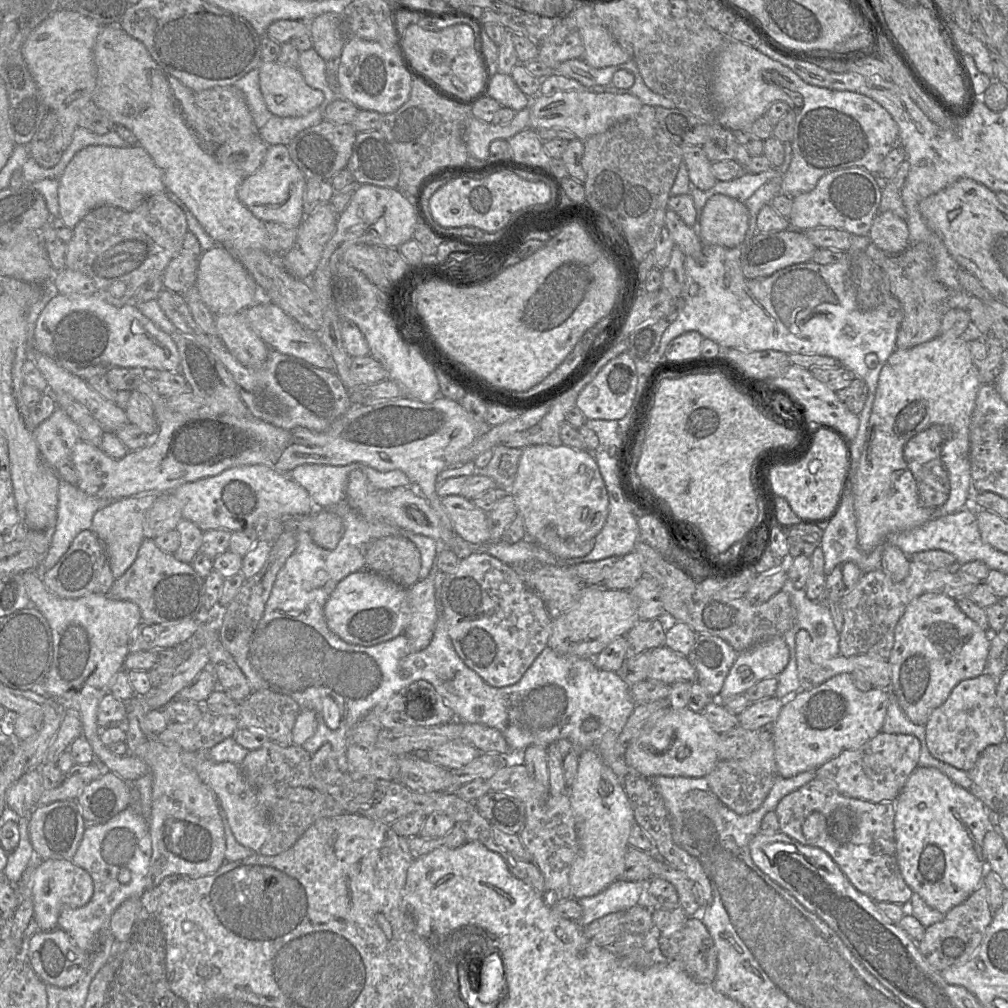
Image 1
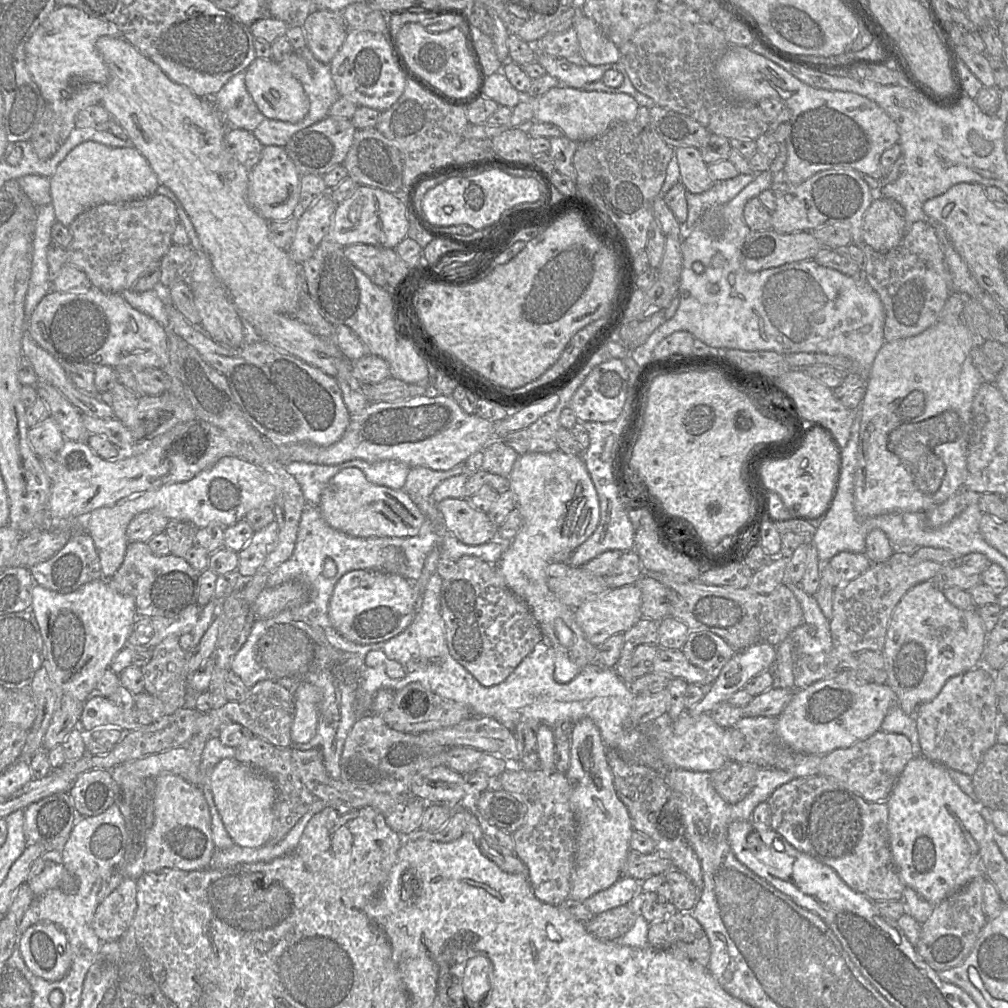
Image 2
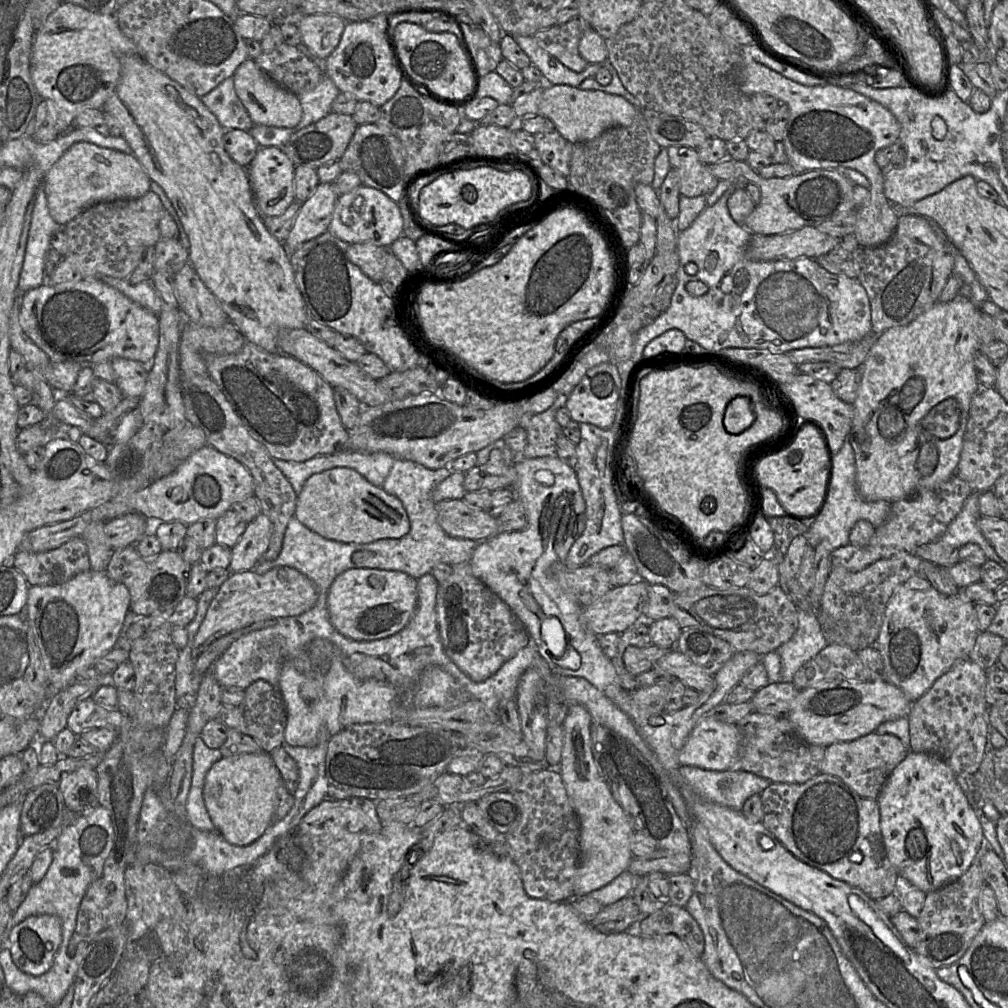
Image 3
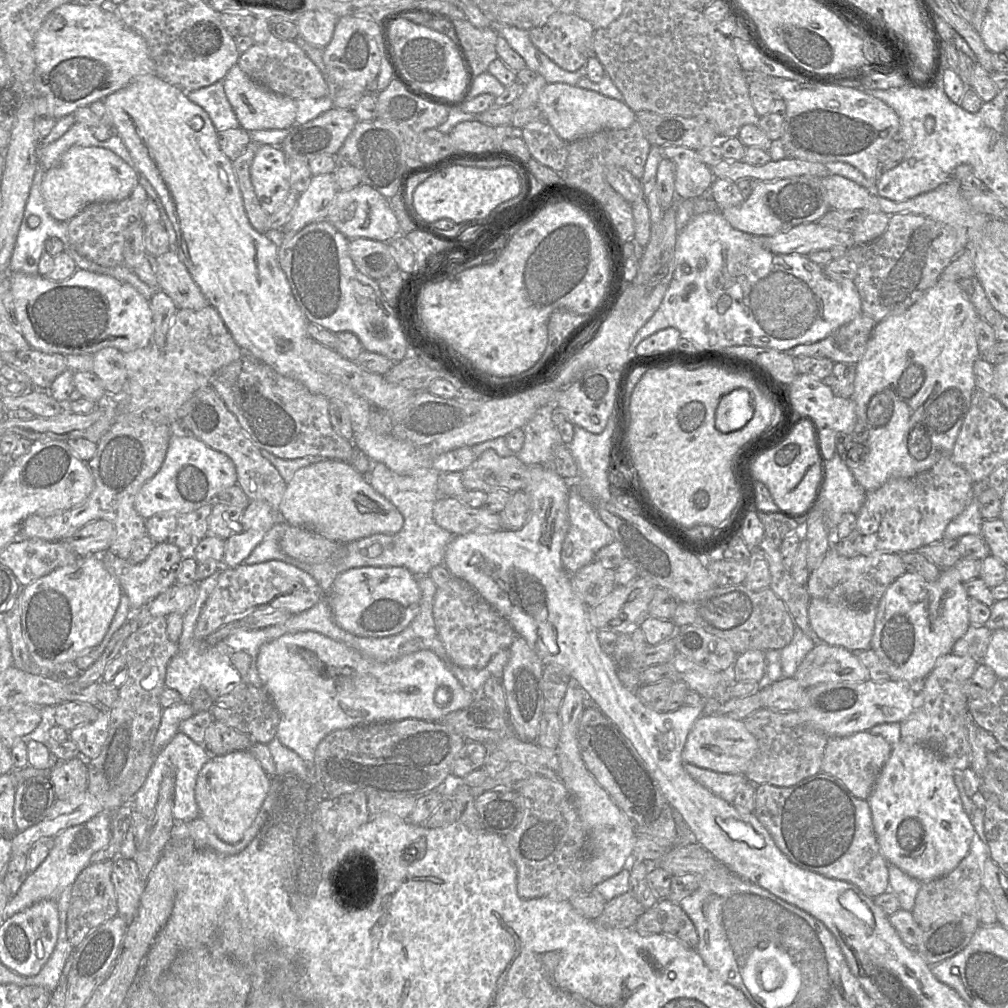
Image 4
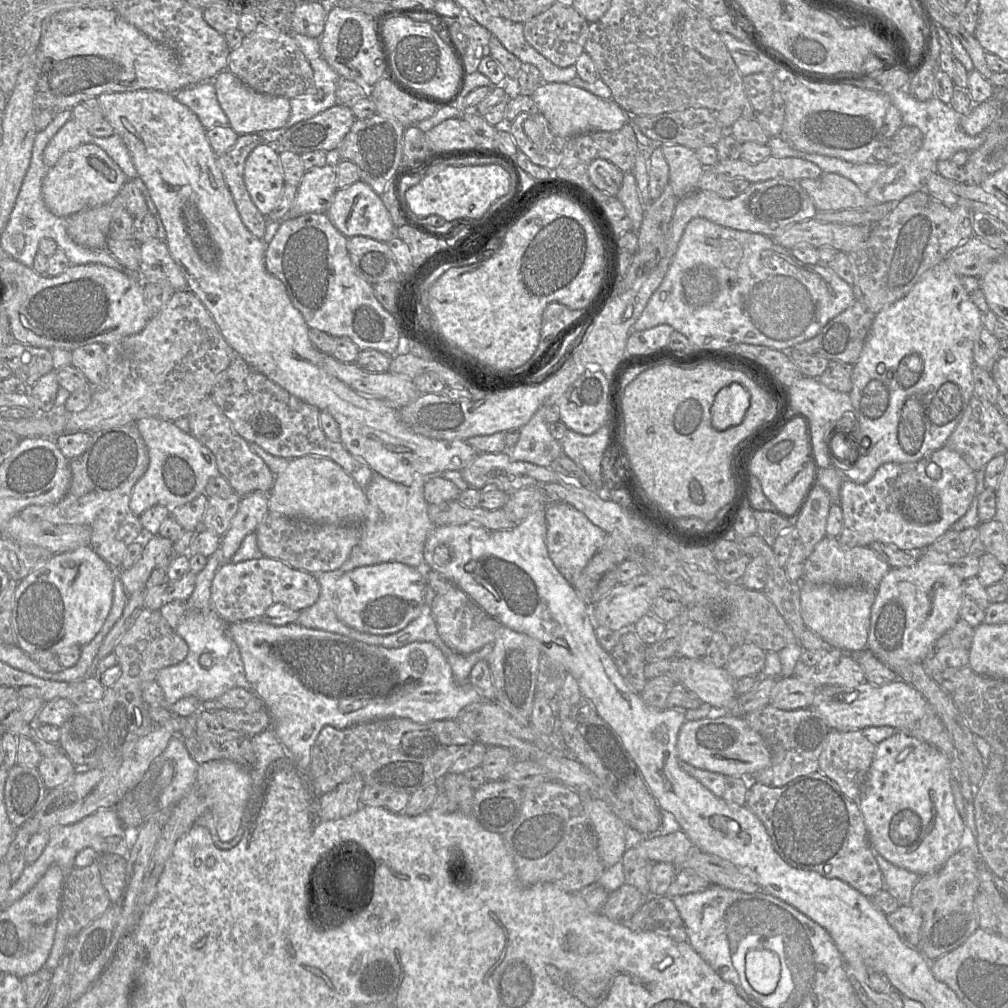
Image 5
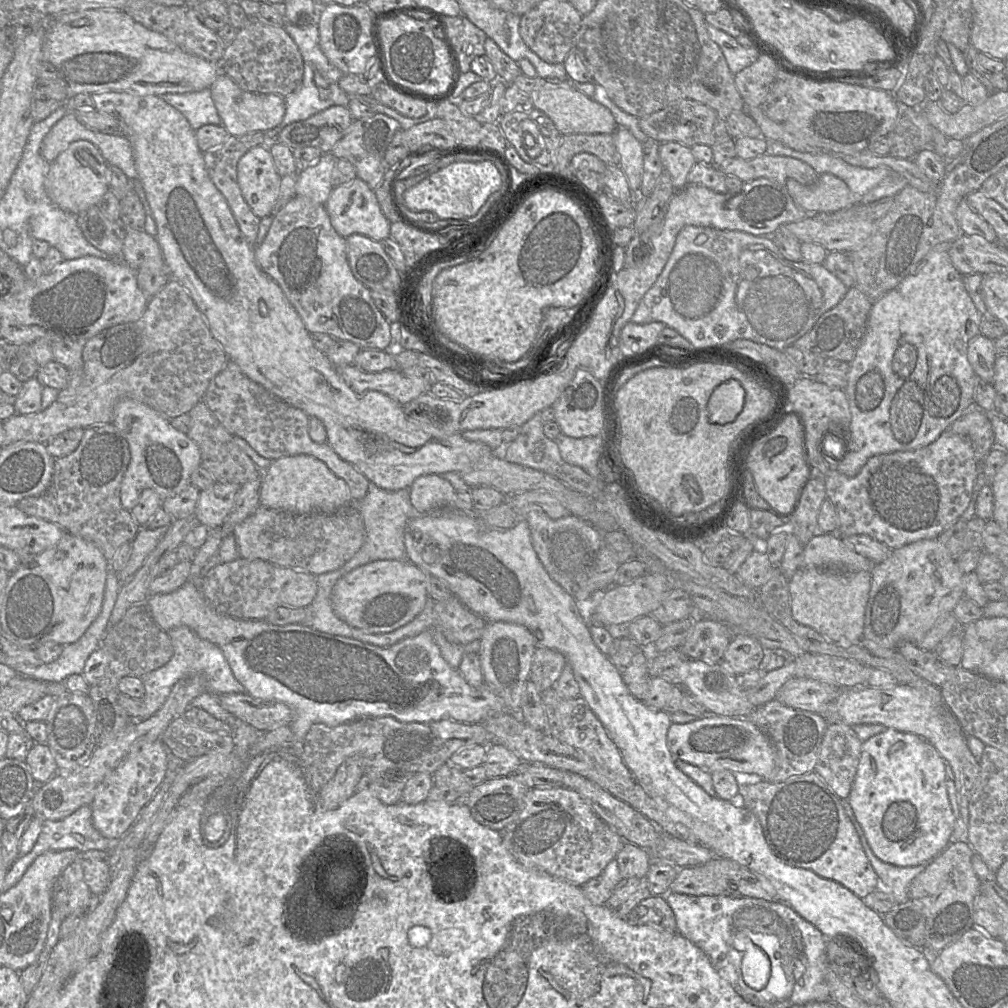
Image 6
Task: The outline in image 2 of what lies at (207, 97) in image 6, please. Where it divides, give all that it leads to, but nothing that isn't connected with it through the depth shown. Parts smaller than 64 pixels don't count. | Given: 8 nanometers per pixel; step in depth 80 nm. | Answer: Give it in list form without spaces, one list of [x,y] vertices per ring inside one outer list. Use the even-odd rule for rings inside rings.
[[[245,72],[230,78],[212,100],[222,114],[227,128],[240,128],[252,132],[266,119],[246,89]]]

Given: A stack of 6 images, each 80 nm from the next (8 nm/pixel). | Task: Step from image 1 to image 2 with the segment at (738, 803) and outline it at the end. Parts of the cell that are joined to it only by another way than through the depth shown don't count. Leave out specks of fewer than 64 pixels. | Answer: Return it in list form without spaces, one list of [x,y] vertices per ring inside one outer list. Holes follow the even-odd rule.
[[[729,761],[720,769],[710,773],[711,784],[719,796],[730,804],[742,801],[755,784],[756,764]]]

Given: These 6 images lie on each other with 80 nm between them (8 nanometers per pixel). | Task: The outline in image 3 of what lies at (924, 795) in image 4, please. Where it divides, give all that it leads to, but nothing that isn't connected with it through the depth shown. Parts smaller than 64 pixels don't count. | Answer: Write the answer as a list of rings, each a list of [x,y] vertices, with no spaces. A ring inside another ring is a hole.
[[[909,751],[891,772],[877,802],[886,854],[898,875],[928,893],[956,880],[968,870],[982,844],[983,830],[974,809],[955,779],[955,773],[941,758]]]

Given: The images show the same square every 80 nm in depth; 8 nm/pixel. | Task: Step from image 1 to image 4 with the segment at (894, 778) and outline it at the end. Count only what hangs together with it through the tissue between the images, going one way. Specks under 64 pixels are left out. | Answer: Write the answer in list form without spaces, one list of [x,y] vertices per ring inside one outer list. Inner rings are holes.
[[[869,731],[845,737],[828,737],[822,759],[821,771],[841,780],[858,799],[868,799],[883,766],[888,760],[892,745],[882,736]]]

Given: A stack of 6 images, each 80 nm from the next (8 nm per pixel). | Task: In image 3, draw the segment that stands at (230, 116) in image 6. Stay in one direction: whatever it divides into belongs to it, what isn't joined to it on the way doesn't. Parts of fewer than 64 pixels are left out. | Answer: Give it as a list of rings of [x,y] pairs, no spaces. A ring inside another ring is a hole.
[[[247,58],[232,75],[238,98],[247,110],[254,125],[295,127],[302,118],[302,107],[297,94],[281,87],[270,79],[255,63]]]

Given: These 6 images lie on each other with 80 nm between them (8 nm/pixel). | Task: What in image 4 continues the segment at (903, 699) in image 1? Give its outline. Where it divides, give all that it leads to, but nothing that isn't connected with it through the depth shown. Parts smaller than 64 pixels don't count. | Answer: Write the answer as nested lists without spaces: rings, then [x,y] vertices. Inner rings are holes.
[[[954,567],[942,569],[936,581],[906,571],[888,587],[878,602],[871,648],[892,680],[918,687],[932,672],[937,660],[952,653],[956,641],[971,625],[969,598]]]

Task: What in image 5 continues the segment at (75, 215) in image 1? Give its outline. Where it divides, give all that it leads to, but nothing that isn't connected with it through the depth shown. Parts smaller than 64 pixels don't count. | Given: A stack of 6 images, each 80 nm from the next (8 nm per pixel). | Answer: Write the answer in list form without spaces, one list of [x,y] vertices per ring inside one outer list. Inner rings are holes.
[[[84,144],[63,154],[57,163],[48,169],[42,184],[42,196],[47,208],[56,216],[68,218],[86,208],[109,204],[114,200],[128,177],[111,157],[95,144]]]

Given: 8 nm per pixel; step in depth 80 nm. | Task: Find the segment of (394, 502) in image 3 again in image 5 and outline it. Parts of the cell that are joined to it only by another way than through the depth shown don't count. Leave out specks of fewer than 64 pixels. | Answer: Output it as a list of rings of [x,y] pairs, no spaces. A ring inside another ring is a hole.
[[[303,456],[289,460],[285,471],[276,475],[273,488],[268,493],[269,512],[330,525],[364,519],[368,507],[365,489],[359,487],[341,466],[321,456]]]

